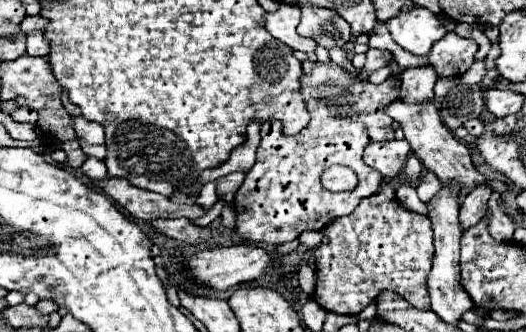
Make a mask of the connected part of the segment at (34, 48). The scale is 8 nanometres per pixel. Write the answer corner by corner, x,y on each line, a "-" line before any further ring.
31,32
27,34
27,54
29,56
49,56
49,40
45,38
43,32

